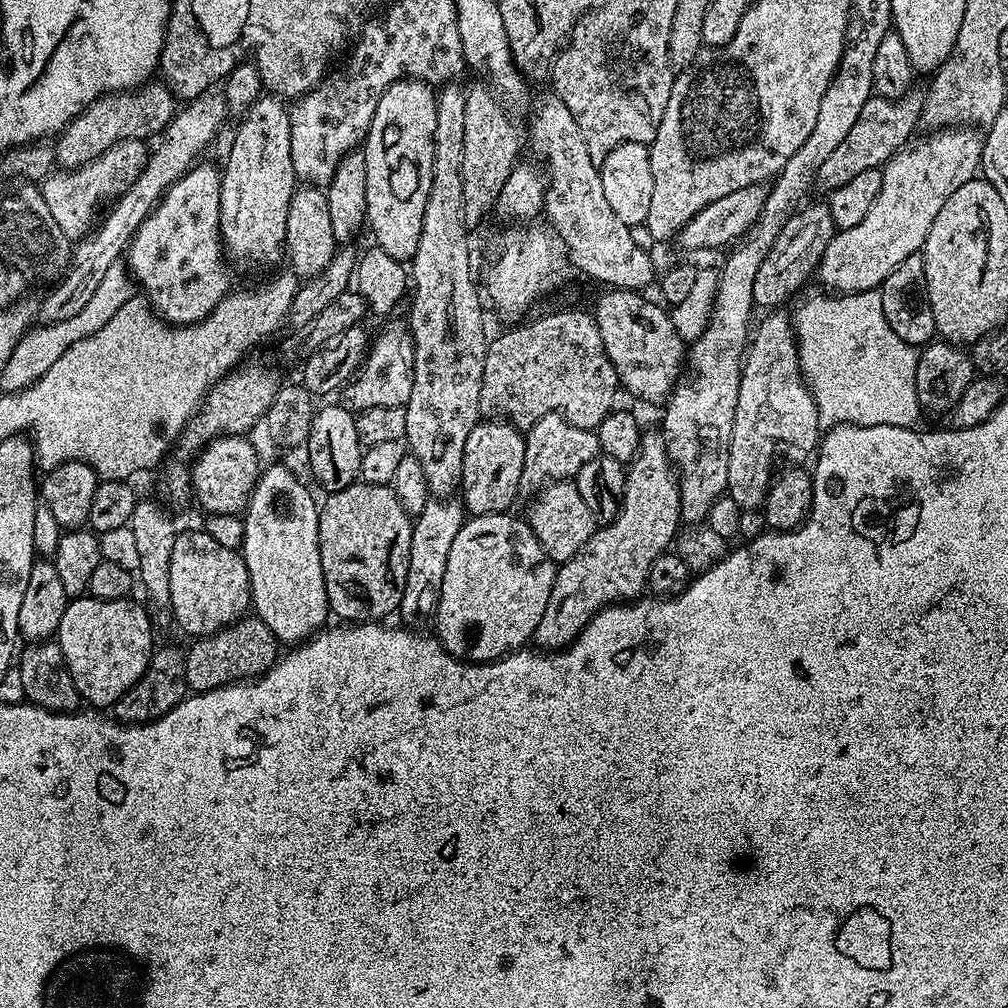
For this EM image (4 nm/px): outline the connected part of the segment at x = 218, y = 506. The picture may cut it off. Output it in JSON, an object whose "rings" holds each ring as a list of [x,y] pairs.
{"rings":[[[247,435],[218,436],[209,444],[205,444],[195,457],[190,468],[190,488],[193,499],[196,498],[207,515],[235,516],[246,509],[256,479],[262,471],[260,456],[248,439]]]}

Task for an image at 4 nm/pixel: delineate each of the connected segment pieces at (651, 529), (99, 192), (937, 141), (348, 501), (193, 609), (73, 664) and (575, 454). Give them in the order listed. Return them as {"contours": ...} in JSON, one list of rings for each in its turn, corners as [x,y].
{"contours":[[[[645,431],[640,448],[624,474],[624,497],[618,514],[610,523],[597,527],[574,558],[557,567],[550,602],[546,602],[542,622],[538,622],[535,643],[540,643],[537,645],[544,650],[566,648],[576,641],[594,614],[614,604],[635,601],[648,587],[654,558],[673,547],[681,527],[680,481],[676,469],[668,459],[663,435],[659,431]]],[[[123,140],[80,168],[53,171],[39,185],[40,200],[50,210],[58,230],[66,234],[70,242],[80,242],[89,235],[88,227],[96,216],[100,200],[111,201],[120,196],[140,174],[147,164],[149,145],[142,140]]],[[[953,126],[943,130],[933,131],[928,134],[925,140],[917,139],[915,142],[909,143],[907,146],[900,149],[887,164],[882,168],[882,188],[878,190],[878,198],[874,198],[874,206],[870,206],[870,214],[866,214],[866,218],[862,218],[862,222],[858,222],[858,226],[850,226],[849,228],[837,231],[832,237],[830,246],[826,246],[824,257],[820,260],[818,269],[818,277],[824,284],[829,284],[829,289],[835,290],[837,293],[843,294],[846,292],[870,292],[879,289],[884,283],[885,278],[890,274],[890,270],[894,270],[894,266],[898,266],[898,262],[903,262],[905,258],[910,258],[910,254],[921,251],[926,242],[926,234],[930,234],[930,226],[934,222],[934,218],[938,218],[938,210],[942,210],[942,206],[946,202],[946,198],[950,198],[950,194],[954,194],[954,190],[958,190],[958,186],[962,186],[966,182],[970,182],[977,173],[980,172],[980,159],[982,158],[982,146],[984,145],[981,133],[973,130],[968,126]]],[[[357,482],[323,498],[318,546],[331,615],[341,616],[344,622],[383,621],[402,602],[413,517],[386,484]]],[[[181,531],[174,542],[174,550],[170,550],[170,602],[170,616],[174,624],[176,620],[177,626],[182,631],[189,632],[189,637],[192,638],[209,636],[241,619],[249,611],[252,602],[250,578],[243,555],[235,548],[214,542],[214,538],[210,538],[206,531]]],[[[90,595],[69,599],[66,614],[62,614],[62,622],[58,633],[58,643],[66,658],[66,666],[70,670],[70,678],[74,678],[74,686],[78,690],[81,701],[96,710],[108,710],[112,705],[142,678],[152,660],[154,643],[152,644],[152,628],[154,621],[148,615],[148,609],[135,599],[99,600]]],[[[556,412],[538,418],[538,422],[534,422],[534,426],[527,429],[524,436],[524,449],[526,458],[522,462],[520,483],[520,491],[524,494],[539,493],[545,484],[550,484],[553,480],[571,481],[578,474],[578,470],[586,466],[586,462],[601,455],[600,443],[593,429],[574,426]]]]}

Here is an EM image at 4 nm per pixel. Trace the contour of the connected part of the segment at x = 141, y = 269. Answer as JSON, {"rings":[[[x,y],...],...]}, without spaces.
{"rings":[[[197,163],[184,173],[179,180],[174,181],[168,188],[168,191],[159,197],[158,203],[152,212],[138,226],[136,233],[132,236],[126,249],[126,267],[135,283],[145,292],[147,303],[150,305],[153,312],[160,317],[161,320],[173,325],[183,326],[186,324],[196,324],[199,320],[204,320],[214,310],[214,306],[218,306],[225,296],[229,295],[232,284],[232,276],[228,273],[230,267],[229,261],[226,259],[225,253],[222,251],[222,241],[220,239],[220,174],[221,169],[216,168],[212,164]]]}

